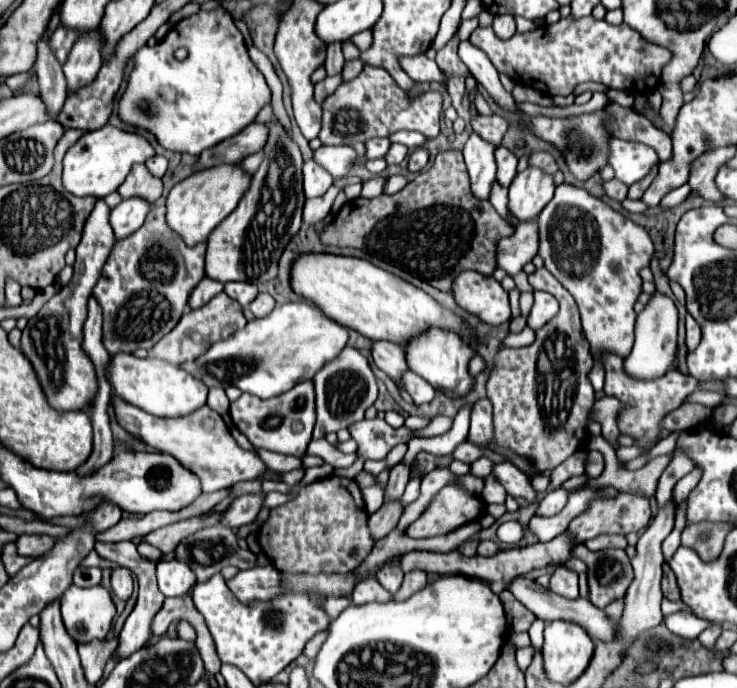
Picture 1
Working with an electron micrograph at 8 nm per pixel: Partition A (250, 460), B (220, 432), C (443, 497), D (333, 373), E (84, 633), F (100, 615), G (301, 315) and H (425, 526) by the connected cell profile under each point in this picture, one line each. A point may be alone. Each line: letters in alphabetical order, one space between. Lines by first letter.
A B
C H
D
E F
G

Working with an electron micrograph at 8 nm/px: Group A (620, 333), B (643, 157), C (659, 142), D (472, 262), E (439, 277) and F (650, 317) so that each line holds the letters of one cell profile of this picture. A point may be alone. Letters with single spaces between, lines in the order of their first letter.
A
B
C
D E
F

